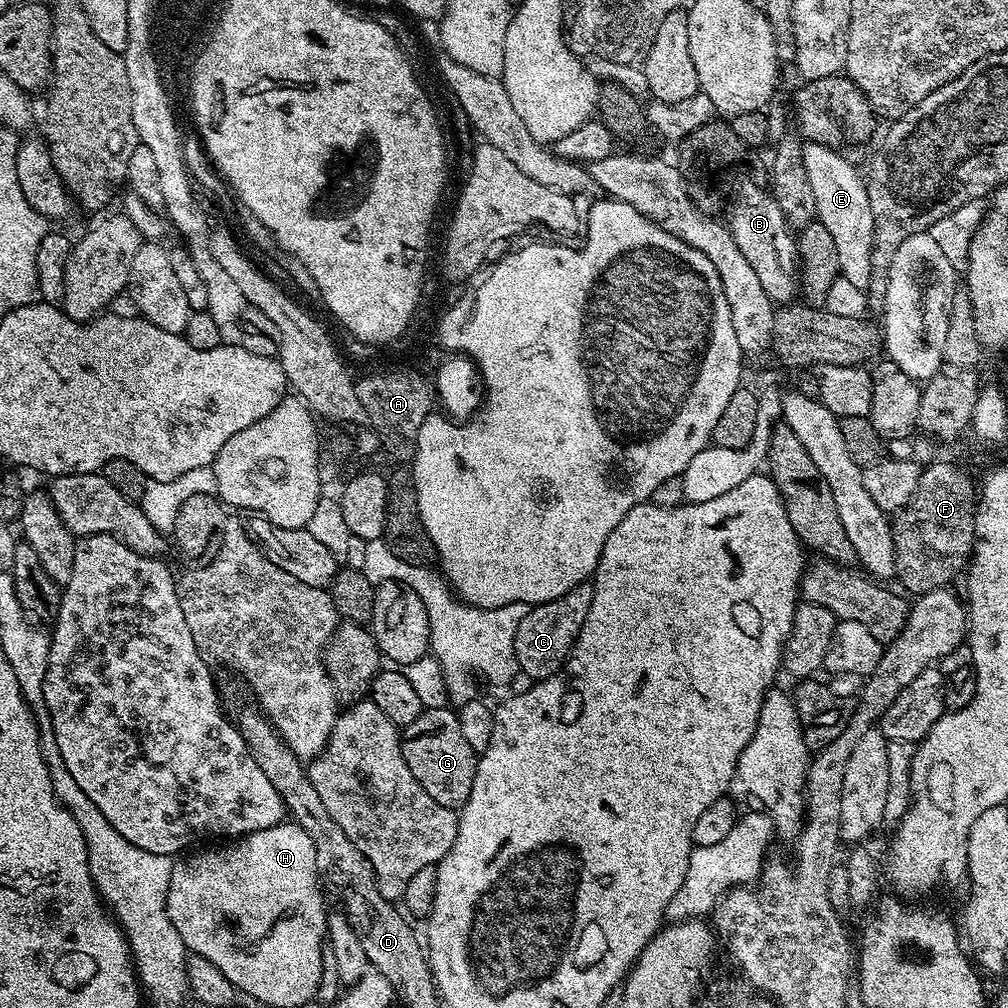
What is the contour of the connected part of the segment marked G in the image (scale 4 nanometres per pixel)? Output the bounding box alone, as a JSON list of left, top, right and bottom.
[400,706,478,810]

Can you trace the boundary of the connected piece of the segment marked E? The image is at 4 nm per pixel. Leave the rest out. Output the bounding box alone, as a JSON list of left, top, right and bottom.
[804,144,874,289]

